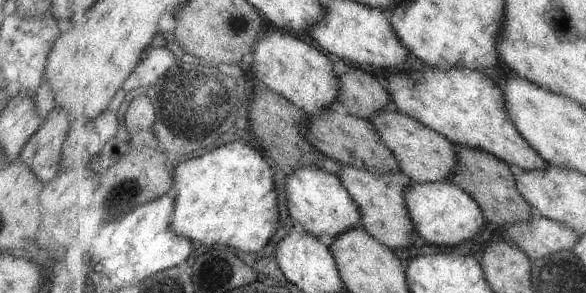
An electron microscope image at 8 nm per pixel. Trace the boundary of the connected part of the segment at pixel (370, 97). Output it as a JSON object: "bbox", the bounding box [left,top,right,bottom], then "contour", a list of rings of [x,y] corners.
{"bbox":[337,64,394,119],"contour":[[[348,64],[342,78],[342,93],[337,105],[352,115],[370,119],[385,111],[394,109],[392,96],[377,76],[358,69],[358,65]]]}

